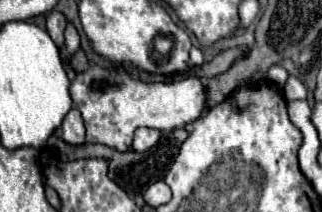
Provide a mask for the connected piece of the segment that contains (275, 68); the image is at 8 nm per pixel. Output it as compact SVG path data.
M273 65L267 72L267 78L274 83L284 84L289 73L280 65Z

